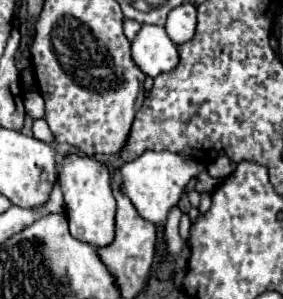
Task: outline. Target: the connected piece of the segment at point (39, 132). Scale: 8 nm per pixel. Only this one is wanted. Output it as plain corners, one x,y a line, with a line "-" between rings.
44,119
34,121
34,137
40,139
40,141
44,141
44,143
52,143
54,141
54,137
52,137
52,133
50,133
50,129
48,129
48,125
46,125

